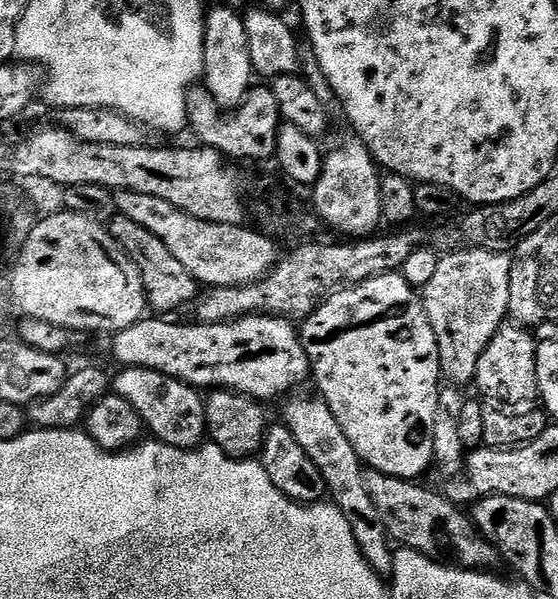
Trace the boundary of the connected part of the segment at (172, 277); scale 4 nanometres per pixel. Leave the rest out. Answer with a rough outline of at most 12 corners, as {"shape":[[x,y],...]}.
{"shape":[[115,215],[112,238],[137,266],[155,313],[197,301],[198,281],[156,234]]}

